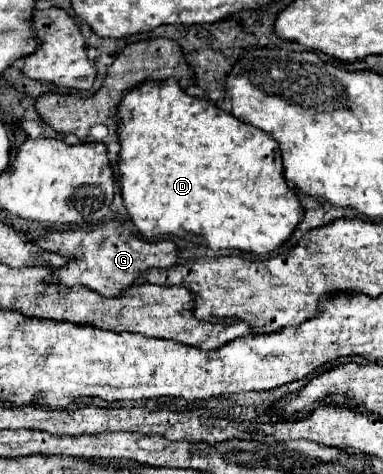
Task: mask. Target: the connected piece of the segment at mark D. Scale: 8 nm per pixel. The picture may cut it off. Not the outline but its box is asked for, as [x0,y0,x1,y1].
[118,80,304,256]

